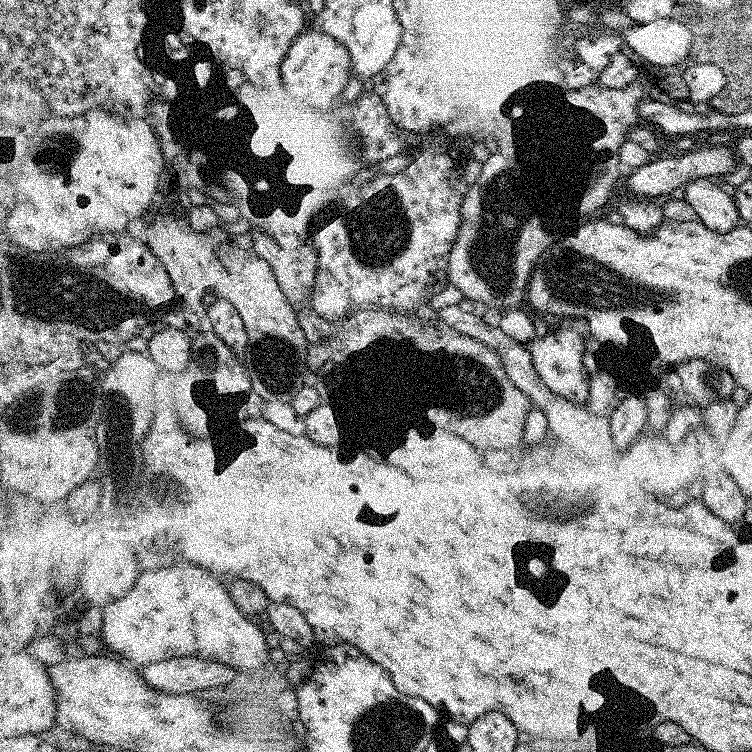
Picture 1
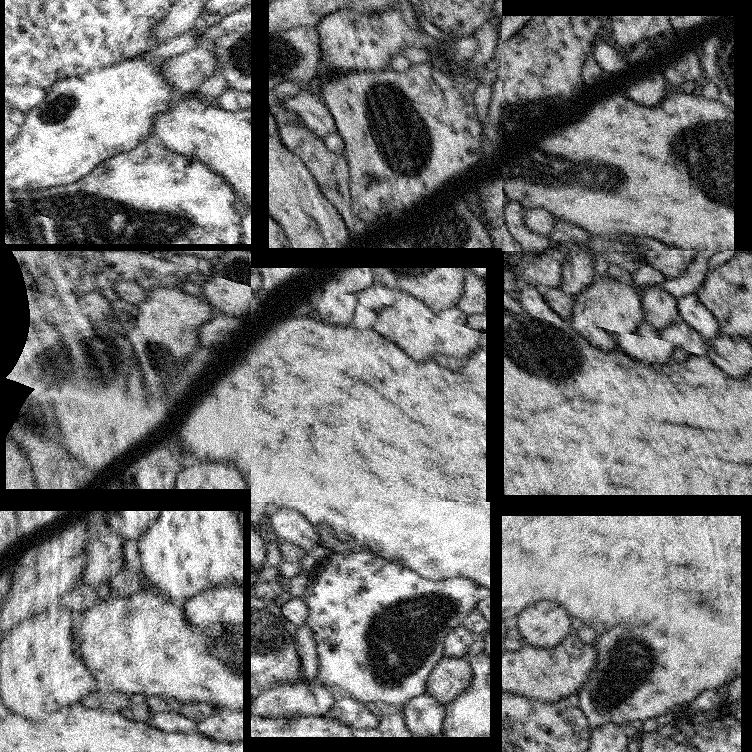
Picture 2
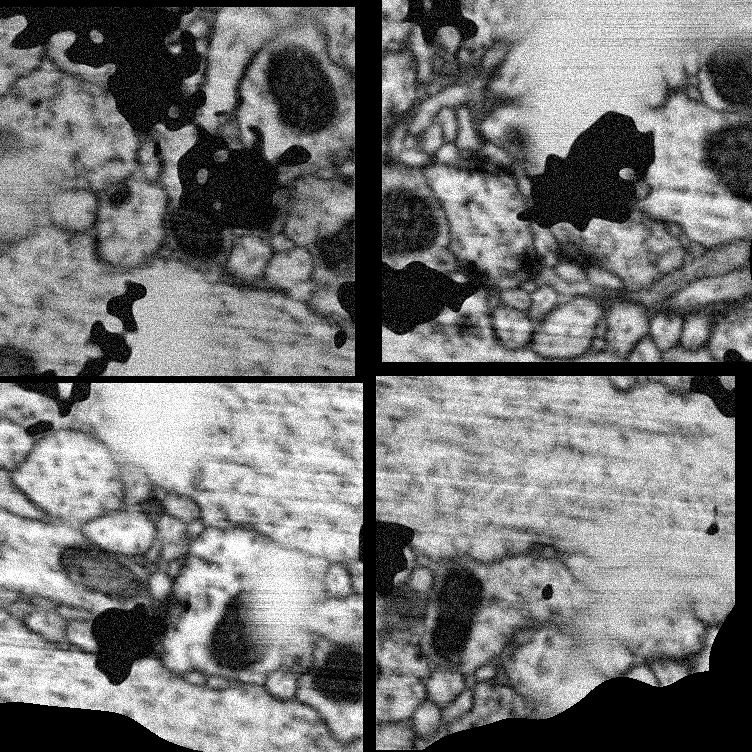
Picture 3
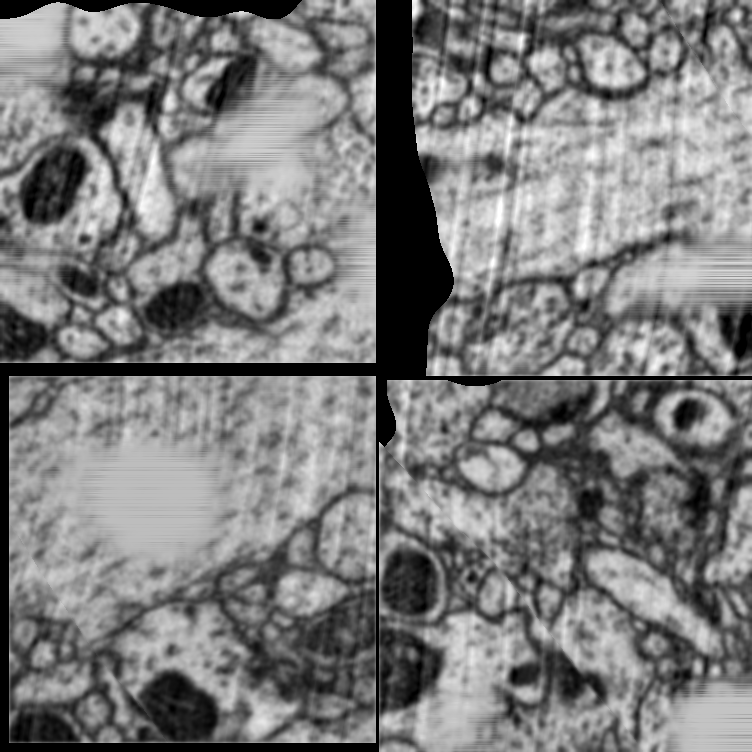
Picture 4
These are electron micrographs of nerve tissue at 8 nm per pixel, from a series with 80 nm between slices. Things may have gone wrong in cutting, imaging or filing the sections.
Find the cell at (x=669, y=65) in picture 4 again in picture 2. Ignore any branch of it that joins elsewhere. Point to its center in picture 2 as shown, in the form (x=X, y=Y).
(x=535, y=303)

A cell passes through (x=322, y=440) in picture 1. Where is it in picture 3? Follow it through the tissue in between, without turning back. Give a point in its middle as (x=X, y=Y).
(x=251, y=257)

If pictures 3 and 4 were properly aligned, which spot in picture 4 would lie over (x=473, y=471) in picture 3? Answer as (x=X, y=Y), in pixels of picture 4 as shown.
(x=697, y=173)

